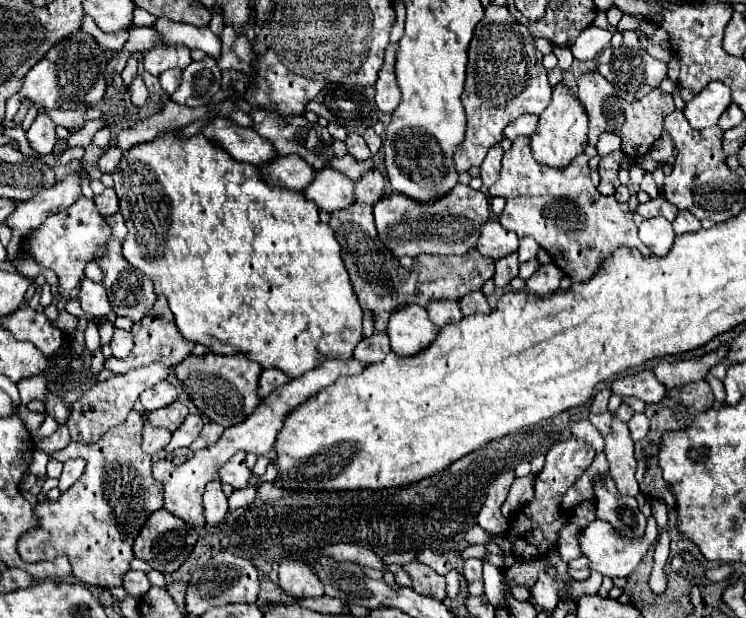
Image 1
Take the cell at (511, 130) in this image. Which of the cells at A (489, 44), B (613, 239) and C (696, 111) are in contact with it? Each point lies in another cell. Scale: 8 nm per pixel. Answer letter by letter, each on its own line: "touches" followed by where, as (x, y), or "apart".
A: touches (516, 118)
B: touches (520, 135)
C: apart

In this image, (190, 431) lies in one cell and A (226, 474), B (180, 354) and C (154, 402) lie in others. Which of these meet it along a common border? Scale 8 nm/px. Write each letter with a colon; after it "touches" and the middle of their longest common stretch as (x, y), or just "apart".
A: apart
B: apart
C: apart

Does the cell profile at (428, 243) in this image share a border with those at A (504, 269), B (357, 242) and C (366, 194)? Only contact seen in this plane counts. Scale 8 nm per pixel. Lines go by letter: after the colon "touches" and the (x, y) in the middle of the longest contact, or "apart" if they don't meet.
A: apart
B: touches (378, 235)
C: touches (379, 197)

